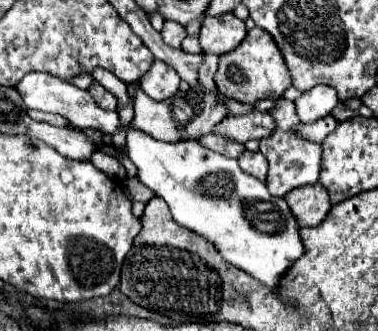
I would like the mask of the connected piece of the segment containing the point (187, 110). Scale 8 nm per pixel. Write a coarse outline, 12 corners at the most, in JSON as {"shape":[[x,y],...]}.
{"shape":[[219,56],[199,82],[155,102],[137,88],[131,126],[163,142],[201,138],[227,116]]}

